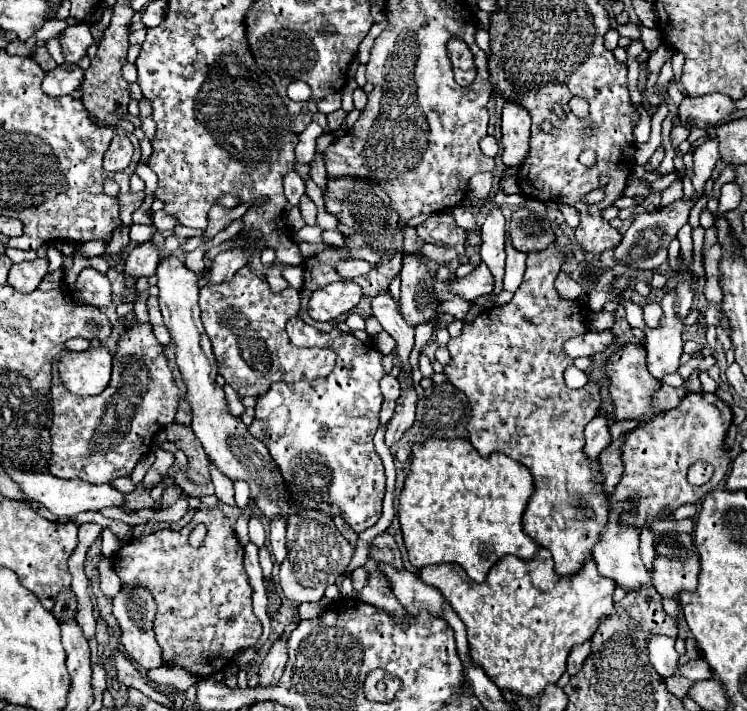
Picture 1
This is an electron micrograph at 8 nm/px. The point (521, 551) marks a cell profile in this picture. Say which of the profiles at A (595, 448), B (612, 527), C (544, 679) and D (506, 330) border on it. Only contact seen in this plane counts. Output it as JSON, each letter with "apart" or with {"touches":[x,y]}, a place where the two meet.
{"A":"apart","B":"apart","C":{"touches":[489,568]},"D":{"touches":[532,484]}}

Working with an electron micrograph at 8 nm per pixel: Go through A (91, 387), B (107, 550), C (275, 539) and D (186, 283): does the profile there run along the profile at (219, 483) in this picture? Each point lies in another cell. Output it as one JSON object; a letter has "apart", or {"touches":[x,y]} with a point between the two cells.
{"A":"apart","B":"apart","C":"apart","D":{"touches":[221,470]}}

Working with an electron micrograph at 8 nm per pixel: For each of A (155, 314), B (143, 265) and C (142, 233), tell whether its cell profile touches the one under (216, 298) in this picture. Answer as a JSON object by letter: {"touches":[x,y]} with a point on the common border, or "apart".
{"A":"apart","B":"apart","C":"apart"}

